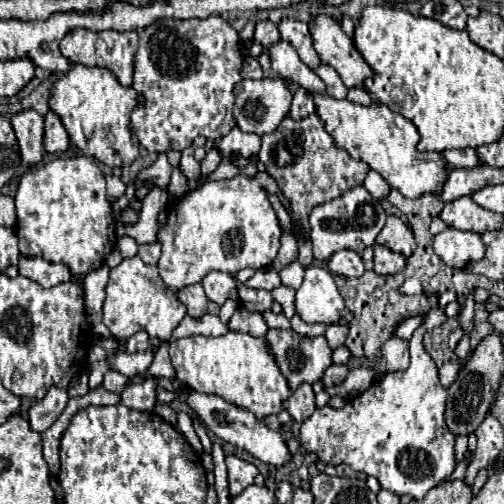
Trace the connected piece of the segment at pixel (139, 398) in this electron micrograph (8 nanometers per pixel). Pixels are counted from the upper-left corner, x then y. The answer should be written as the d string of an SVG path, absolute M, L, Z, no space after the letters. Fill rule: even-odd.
M150 378L144 380L142 384L130 384L124 388L122 396L122 404L134 410L142 410L142 412L152 412L156 406L156 394L158 394L158 380Z

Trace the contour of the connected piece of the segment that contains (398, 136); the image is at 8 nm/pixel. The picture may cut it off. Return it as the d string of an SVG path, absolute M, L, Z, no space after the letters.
M310 92L316 106L316 116L324 122L326 132L334 138L336 148L346 150L352 158L366 162L376 170L392 188L400 190L406 198L418 198L422 194L438 194L442 180L446 180L444 158L438 152L418 152L418 130L402 114L392 112L384 104L360 106L350 100L330 98L326 94Z

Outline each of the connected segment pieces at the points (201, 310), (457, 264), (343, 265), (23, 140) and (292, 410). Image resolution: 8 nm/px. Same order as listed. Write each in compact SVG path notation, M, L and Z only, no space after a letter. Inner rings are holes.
M194 284L190 288L182 288L182 292L178 292L178 298L188 308L188 316L200 320L206 314L208 298L206 298L204 288L200 284Z
M446 228L434 238L434 252L450 268L466 268L472 262L480 262L486 254L486 244L478 232L462 232Z
M340 250L328 260L328 268L332 274L354 278L364 274L364 262L358 252L354 250Z
M22 110L10 116L10 124L16 132L20 144L22 164L32 166L42 160L42 136L44 136L44 118L36 110Z
M300 384L292 396L284 402L284 410L288 410L288 414L296 420L296 422L304 422L306 418L312 416L312 412L316 410L314 406L314 392L310 384Z

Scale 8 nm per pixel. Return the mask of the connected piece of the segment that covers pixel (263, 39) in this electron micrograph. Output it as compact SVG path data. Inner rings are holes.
M264 20L264 22L258 22L256 24L256 30L254 30L254 42L262 44L264 48L268 48L270 44L278 42L280 40L280 32L276 28L276 24L272 24L270 20Z

